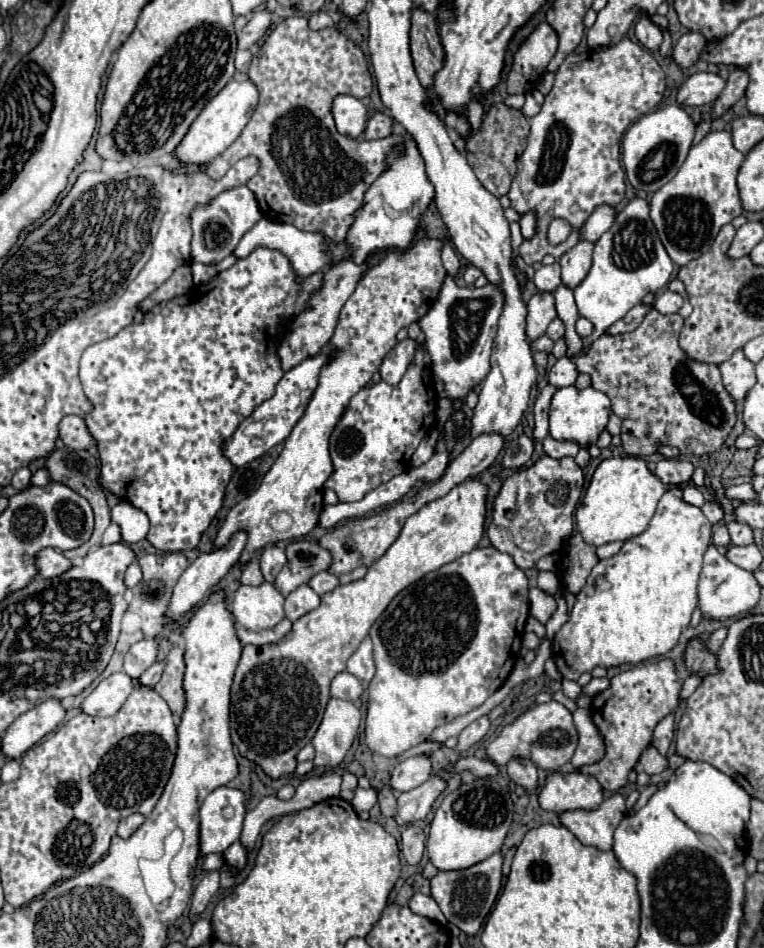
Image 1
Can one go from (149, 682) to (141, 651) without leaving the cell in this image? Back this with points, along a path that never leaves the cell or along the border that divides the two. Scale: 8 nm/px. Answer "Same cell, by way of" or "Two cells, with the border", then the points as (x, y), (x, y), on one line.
Two cells, with the border (136, 682), (140, 679), (140, 676), (144, 672), (146, 672), (146, 670), (148, 670), (148, 668), (150, 668), (152, 664), (155, 664), (159, 659)

